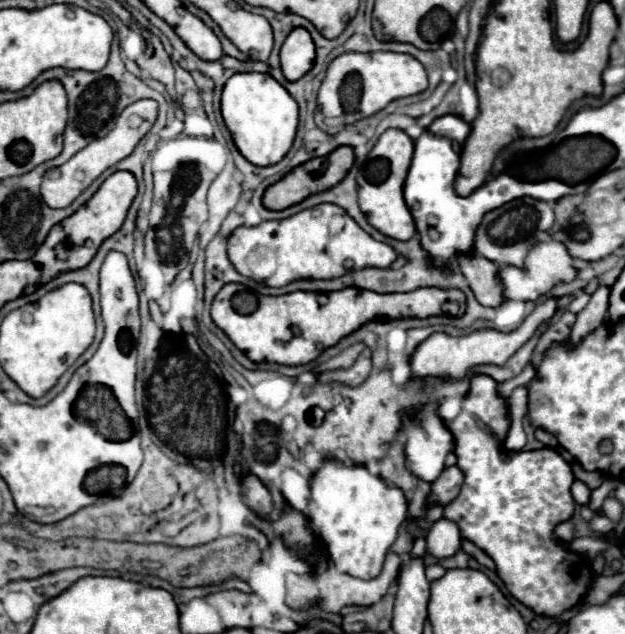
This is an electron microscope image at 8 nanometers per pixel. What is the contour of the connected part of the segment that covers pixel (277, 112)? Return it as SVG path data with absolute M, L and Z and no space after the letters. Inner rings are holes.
M234 74L222 90L222 116L240 154L254 166L278 164L292 146L298 126L298 104L272 76Z

